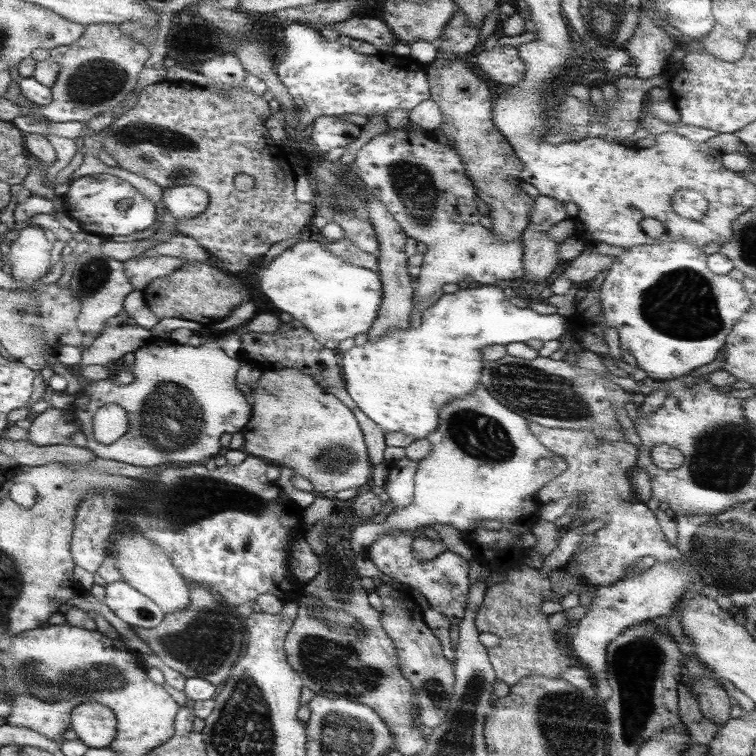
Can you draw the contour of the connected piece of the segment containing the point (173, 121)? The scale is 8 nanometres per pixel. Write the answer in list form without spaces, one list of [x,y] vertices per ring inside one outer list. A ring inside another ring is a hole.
[[[163,80],[159,83],[144,86],[139,92],[137,103],[130,110],[124,111],[116,122],[113,122],[106,128],[105,135],[101,141],[102,149],[118,162],[118,166],[122,168],[122,170],[128,170],[128,172],[132,172],[132,174],[138,174],[138,176],[148,178],[148,180],[156,182],[156,184],[163,189],[189,184],[190,186],[197,186],[205,190],[209,194],[209,205],[206,207],[206,210],[194,218],[184,218],[184,220],[175,219],[174,222],[180,229],[182,235],[194,238],[207,252],[214,254],[216,258],[222,260],[224,269],[229,274],[236,274],[236,272],[244,272],[244,270],[254,267],[255,264],[265,256],[272,244],[282,242],[282,240],[288,240],[288,238],[294,238],[296,234],[300,234],[300,230],[302,230],[314,216],[314,205],[312,202],[302,203],[295,197],[294,182],[296,182],[296,178],[294,177],[294,165],[286,158],[287,151],[274,143],[274,139],[270,137],[268,129],[266,129],[264,125],[266,120],[273,114],[273,110],[268,106],[268,101],[266,101],[262,95],[254,94],[242,87],[230,87],[227,93],[228,96],[224,98],[223,95],[210,92],[210,90],[205,87],[184,81],[172,82],[170,80]],[[237,174],[248,174],[248,176],[252,176],[252,178],[254,178],[254,186],[252,186],[250,190],[237,190],[233,183]]]

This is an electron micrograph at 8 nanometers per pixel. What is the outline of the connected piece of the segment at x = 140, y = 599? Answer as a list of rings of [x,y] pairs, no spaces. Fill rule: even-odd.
[[[124,581],[111,582],[104,587],[104,604],[131,628],[152,629],[165,617],[165,612],[155,602]]]

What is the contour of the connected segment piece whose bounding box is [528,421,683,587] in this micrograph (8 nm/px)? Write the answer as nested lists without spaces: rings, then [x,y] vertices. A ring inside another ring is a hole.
[[[528,421],[528,427],[542,446],[561,456],[567,464],[566,470],[561,475],[542,486],[541,491],[538,492],[538,499],[544,505],[562,498],[570,498],[571,504],[577,507],[579,513],[593,527],[593,544],[586,550],[579,550],[572,556],[572,559],[579,564],[583,582],[589,586],[612,585],[624,579],[623,572],[626,567],[644,558],[644,556],[652,556],[655,558],[655,562],[660,564],[673,564],[673,562],[679,562],[683,558],[681,552],[674,545],[671,545],[664,536],[655,512],[643,507],[632,486],[632,468],[637,461],[639,450],[626,437],[623,436],[621,440],[616,442],[609,442],[609,440],[598,438],[594,433],[586,430],[546,428],[530,421]]]

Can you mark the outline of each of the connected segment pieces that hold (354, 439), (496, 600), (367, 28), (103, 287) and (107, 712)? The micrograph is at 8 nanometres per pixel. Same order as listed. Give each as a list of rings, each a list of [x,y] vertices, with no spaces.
[[[297,369],[264,371],[260,380],[253,385],[253,389],[254,406],[251,406],[250,421],[241,431],[245,438],[241,450],[265,459],[270,464],[281,462],[277,466],[292,468],[295,473],[310,480],[316,495],[328,491],[338,493],[356,488],[365,489],[369,485],[373,466],[354,413],[336,396],[319,386],[312,376]]]
[[[518,562],[516,568],[506,570],[505,581],[487,588],[485,597],[480,601],[475,626],[480,633],[495,634],[500,638],[497,647],[488,648],[489,661],[497,680],[508,686],[514,686],[521,678],[532,675],[559,678],[562,671],[572,667],[574,658],[562,655],[560,646],[554,641],[555,632],[548,625],[548,616],[540,612],[544,598],[553,600],[549,577],[545,577],[539,569]]]
[[[353,16],[351,19],[346,21],[324,25],[322,28],[338,31],[340,35],[348,35],[352,39],[369,42],[370,44],[373,44],[378,50],[382,50],[382,52],[389,51],[389,49],[394,46],[392,40],[396,39],[395,35],[393,35],[393,32],[391,31],[391,28],[382,20],[382,18],[376,19]]]
[[[86,234],[88,250],[77,257],[70,285],[67,288],[80,299],[81,311],[76,322],[78,328],[85,334],[102,332],[106,320],[122,312],[123,300],[135,289],[126,278],[122,262],[107,257],[102,252],[101,246],[106,240],[107,238],[100,235]]]
[[[86,701],[72,709],[70,729],[88,748],[106,748],[116,736],[117,720],[109,706]]]

